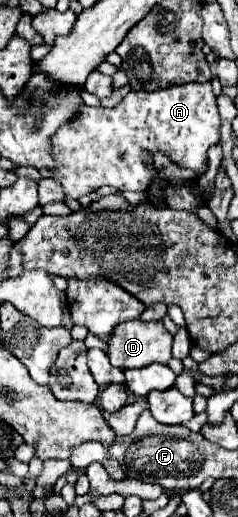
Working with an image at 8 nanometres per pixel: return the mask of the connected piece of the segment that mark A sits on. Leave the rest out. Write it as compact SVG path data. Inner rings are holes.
M211 82L203 84L185 84L185 86L169 86L169 90L155 90L155 92L129 92L115 108L91 108L81 106L77 118L71 118L65 126L61 126L51 138L51 152L57 166L51 172L51 178L63 188L65 198L81 200L83 196L99 190L101 186L111 186L119 192L133 190L145 192L153 180L155 170L143 162L143 152L153 156L155 152L165 154L171 162L179 164L181 168L189 168L199 176L207 172L207 150L219 144L219 112L215 94L211 90Z

